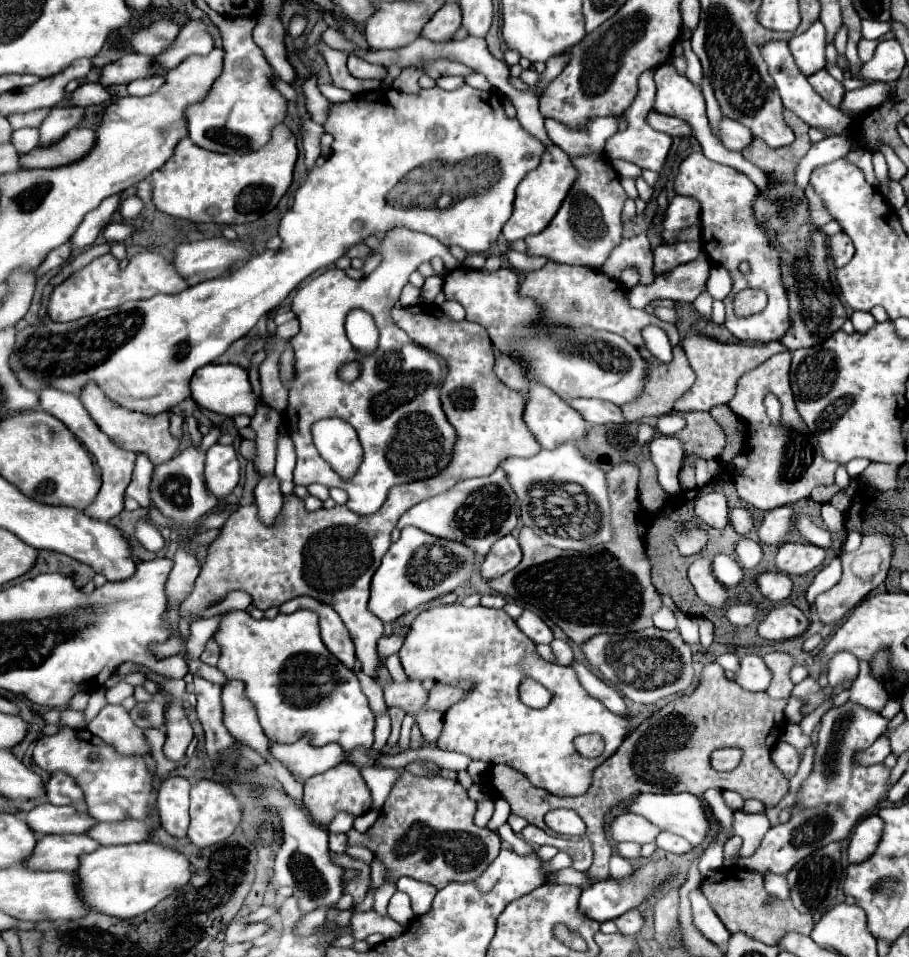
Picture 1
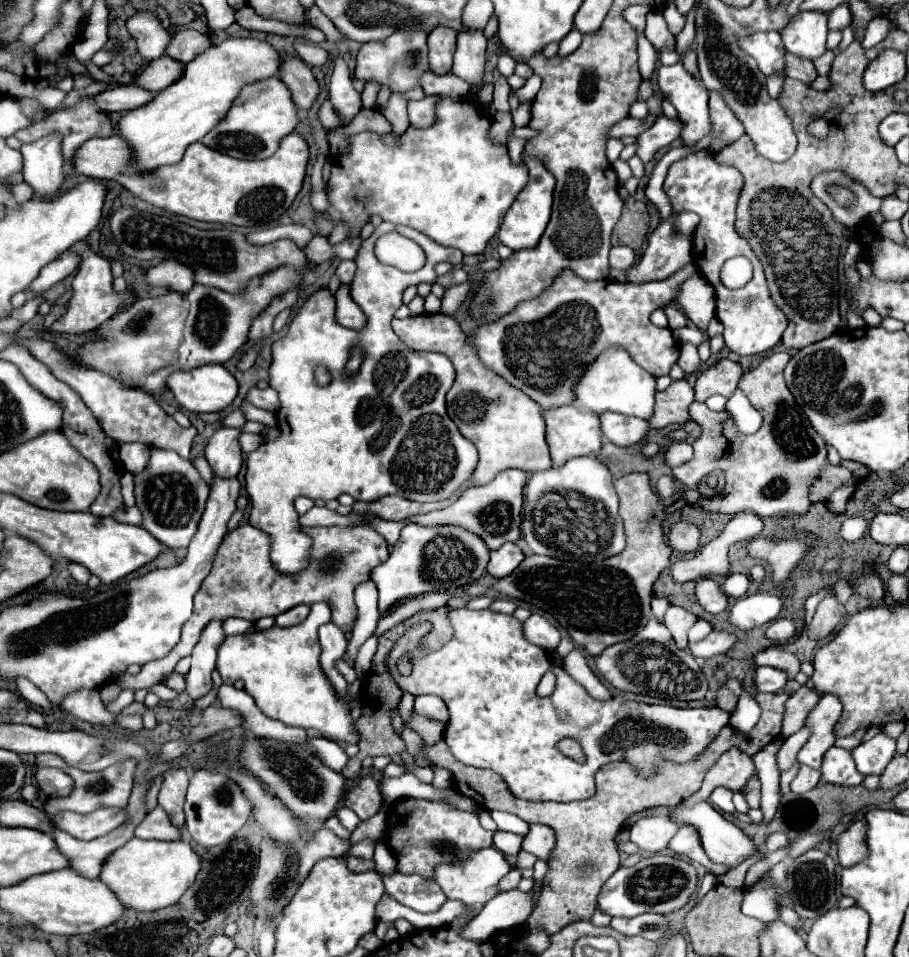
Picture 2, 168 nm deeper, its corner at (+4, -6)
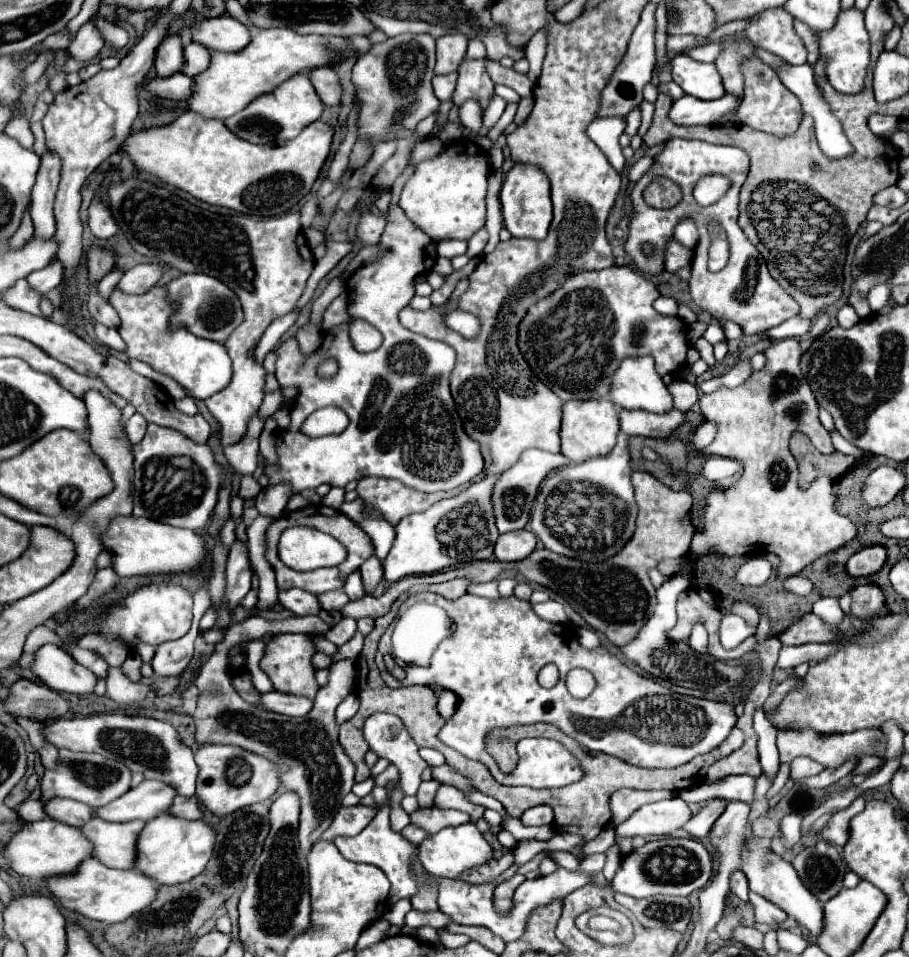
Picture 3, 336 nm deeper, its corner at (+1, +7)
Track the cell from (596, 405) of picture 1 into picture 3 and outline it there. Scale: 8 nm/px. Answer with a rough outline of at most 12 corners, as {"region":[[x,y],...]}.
{"region":[[619,411],[627,435],[671,435],[685,413]]}

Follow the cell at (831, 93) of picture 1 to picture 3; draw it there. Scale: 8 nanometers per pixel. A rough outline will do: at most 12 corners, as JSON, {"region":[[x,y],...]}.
{"region":[[785,9],[763,11],[745,35],[787,59],[807,61],[805,43]]}

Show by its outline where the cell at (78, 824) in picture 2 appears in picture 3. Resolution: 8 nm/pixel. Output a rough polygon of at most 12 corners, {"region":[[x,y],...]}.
{"region":[[145,779],[95,815],[119,823],[161,815],[177,793]]}

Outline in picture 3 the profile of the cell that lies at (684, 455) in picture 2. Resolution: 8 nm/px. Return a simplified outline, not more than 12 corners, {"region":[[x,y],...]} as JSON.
{"region":[[705,421],[695,429],[691,445],[703,449],[713,441],[715,425]]}

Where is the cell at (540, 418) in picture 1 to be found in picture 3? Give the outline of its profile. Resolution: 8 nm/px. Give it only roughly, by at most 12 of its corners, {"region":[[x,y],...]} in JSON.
{"region":[[609,399],[563,405],[561,455],[581,463],[613,449]]}

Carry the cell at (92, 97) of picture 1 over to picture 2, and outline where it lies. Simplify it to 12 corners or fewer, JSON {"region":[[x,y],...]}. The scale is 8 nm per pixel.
{"region":[[136,84],[100,92],[104,112],[146,106],[154,92]]}

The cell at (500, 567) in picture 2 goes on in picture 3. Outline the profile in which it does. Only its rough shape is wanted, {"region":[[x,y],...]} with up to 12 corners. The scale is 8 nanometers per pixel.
{"region":[[509,531],[495,543],[497,561],[521,561],[537,547],[527,531]]}

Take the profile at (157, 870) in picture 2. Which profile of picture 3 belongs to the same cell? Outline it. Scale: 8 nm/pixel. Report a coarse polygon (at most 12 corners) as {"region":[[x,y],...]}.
{"region":[[159,815],[137,839],[133,867],[159,885],[205,869],[215,831]]}

